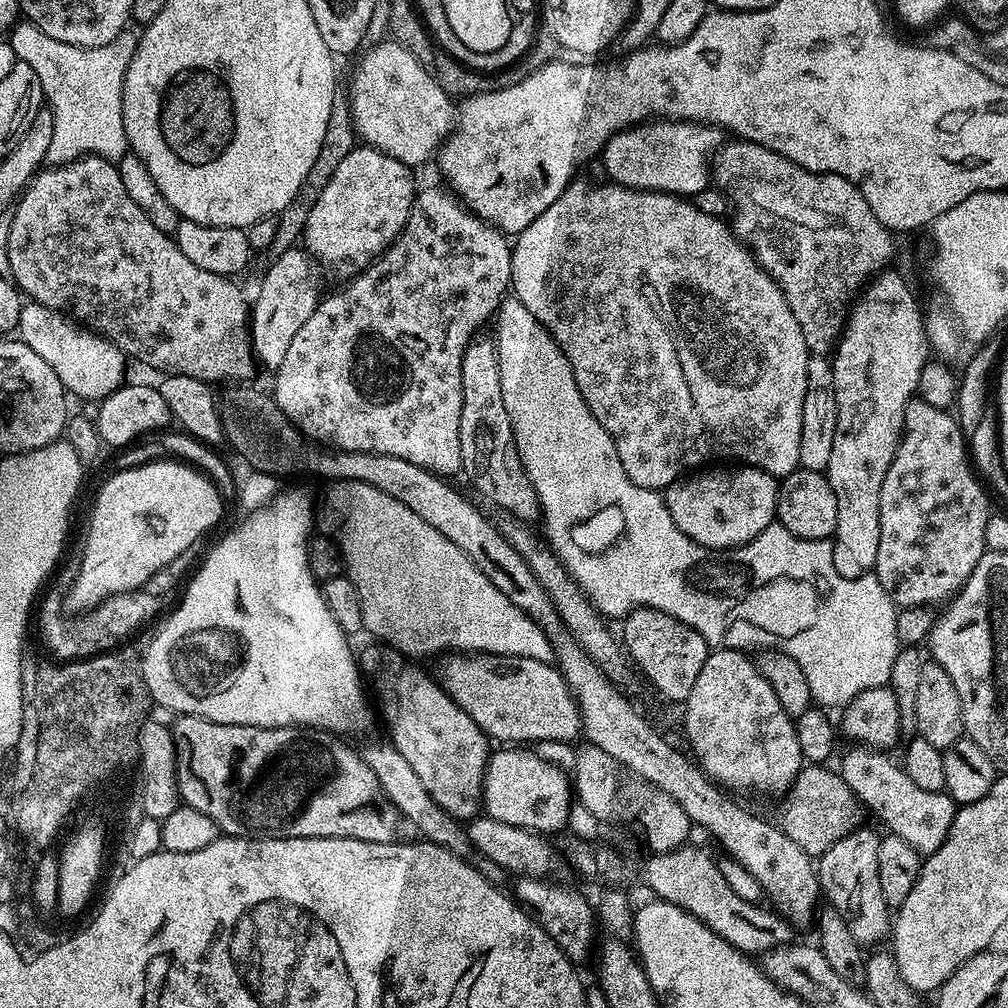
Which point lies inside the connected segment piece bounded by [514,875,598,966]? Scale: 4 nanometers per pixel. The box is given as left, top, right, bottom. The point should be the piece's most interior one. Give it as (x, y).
(565, 914)

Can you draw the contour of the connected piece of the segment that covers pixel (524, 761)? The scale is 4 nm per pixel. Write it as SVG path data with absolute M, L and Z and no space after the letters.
M504 746L501 752L493 751L488 757L488 765L484 771L484 802L483 811L498 822L506 822L506 826L518 826L531 832L553 834L568 828L568 819L574 807L574 784L556 764L551 764L536 750L524 746Z

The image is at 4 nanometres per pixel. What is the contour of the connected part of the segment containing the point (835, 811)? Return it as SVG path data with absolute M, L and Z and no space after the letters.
M808 764L801 768L795 782L781 800L784 801L780 804L778 817L780 828L813 858L823 856L826 850L830 850L830 846L834 846L834 842L846 838L846 834L850 834L862 824L860 801L856 799L850 786L846 786L839 771L832 769L831 772L828 766Z

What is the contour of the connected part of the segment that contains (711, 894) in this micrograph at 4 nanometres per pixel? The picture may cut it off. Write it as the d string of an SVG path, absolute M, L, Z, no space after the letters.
M685 842L669 852L657 852L649 857L644 864L644 880L652 891L651 895L694 914L694 918L710 926L714 934L730 942L739 952L763 954L772 948L793 943L793 925L775 911L759 908L746 897L739 896L706 849L695 848L692 842Z

